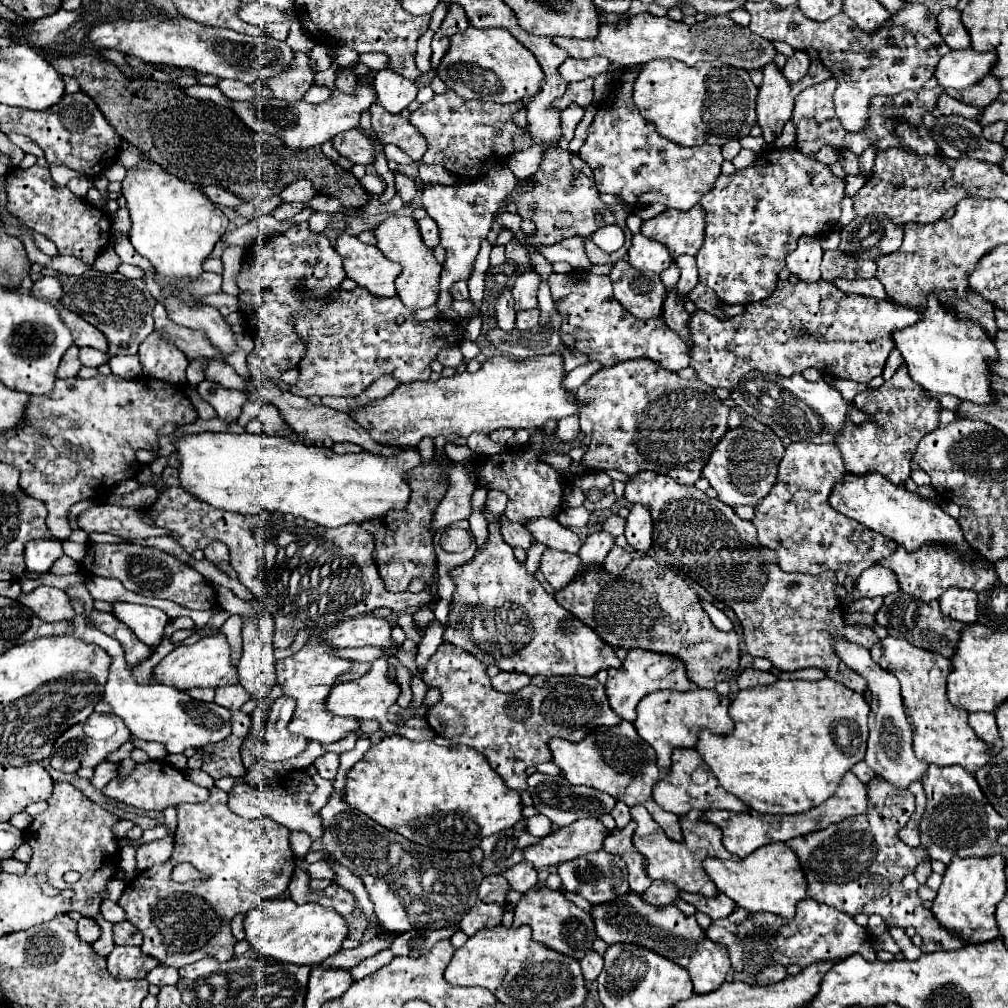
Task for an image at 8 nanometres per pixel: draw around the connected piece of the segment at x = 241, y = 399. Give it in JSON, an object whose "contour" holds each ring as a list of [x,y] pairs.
{"contour":[[[205,379],[197,387],[199,395],[213,405],[217,411],[217,417],[223,421],[235,421],[241,415],[243,403],[249,399],[247,391],[237,391],[237,389],[223,389],[219,383]]]}

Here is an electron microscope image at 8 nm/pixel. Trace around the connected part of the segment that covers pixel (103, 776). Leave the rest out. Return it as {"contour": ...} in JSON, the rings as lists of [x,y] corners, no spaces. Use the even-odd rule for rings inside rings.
{"contour":[[[103,761],[95,767],[95,773],[91,777],[91,783],[95,789],[103,789],[105,783],[109,783],[109,779],[113,779],[117,775],[117,765],[115,763],[109,763],[109,761]]]}

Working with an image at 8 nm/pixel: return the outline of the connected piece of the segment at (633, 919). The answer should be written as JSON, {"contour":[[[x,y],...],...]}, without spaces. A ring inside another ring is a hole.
{"contour":[[[631,893],[621,899],[613,899],[609,903],[593,905],[591,917],[597,927],[597,935],[607,943],[637,943],[657,955],[667,957],[669,961],[687,969],[695,993],[709,993],[717,989],[727,973],[729,973],[729,955],[725,955],[725,947],[705,939],[705,931],[697,925],[695,917],[683,915],[675,905],[655,907],[641,899],[641,895]]]}

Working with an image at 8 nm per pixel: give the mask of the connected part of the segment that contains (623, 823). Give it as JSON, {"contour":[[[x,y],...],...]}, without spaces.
{"contour":[[[617,803],[617,805],[615,805],[615,809],[611,811],[611,817],[615,819],[615,823],[617,823],[617,827],[619,827],[619,829],[627,827],[627,825],[629,825],[629,821],[631,821],[629,807],[627,807],[625,803]]]}

